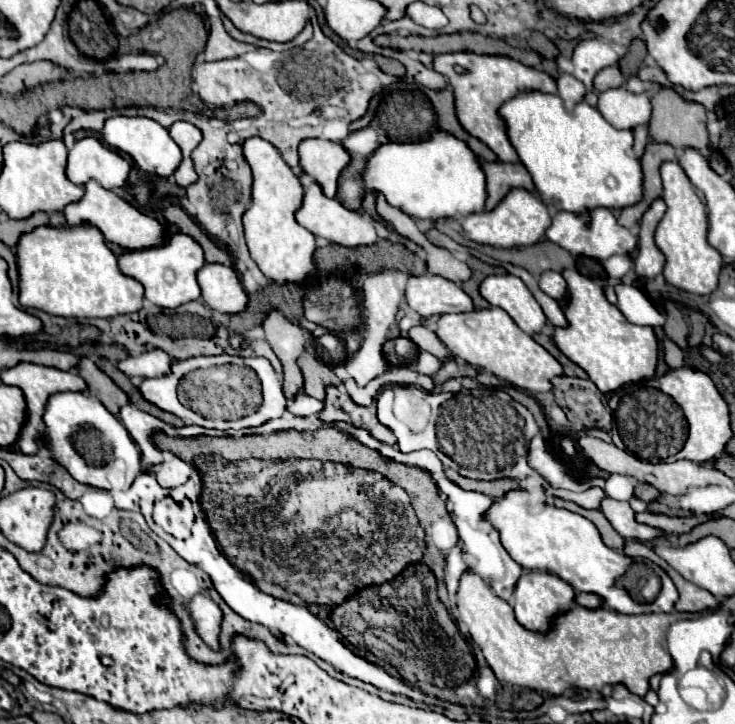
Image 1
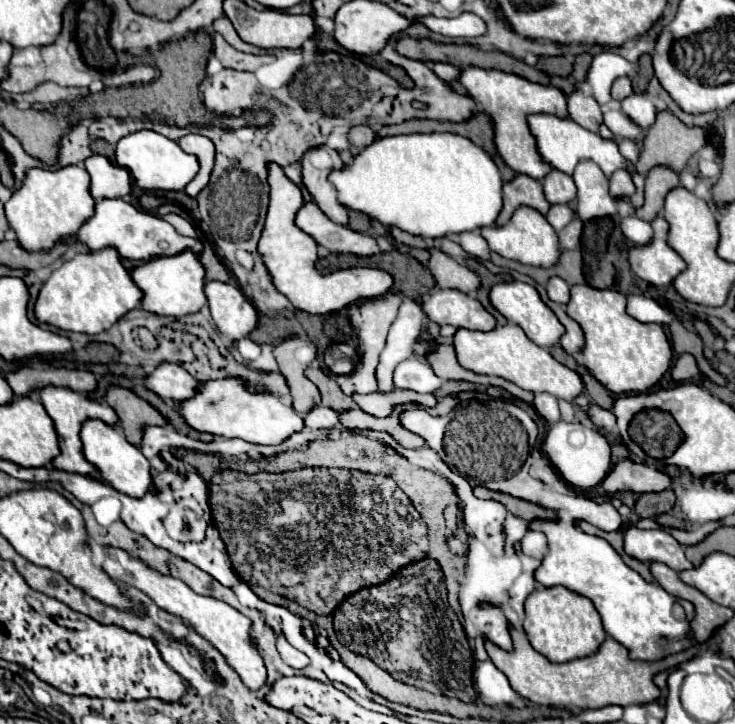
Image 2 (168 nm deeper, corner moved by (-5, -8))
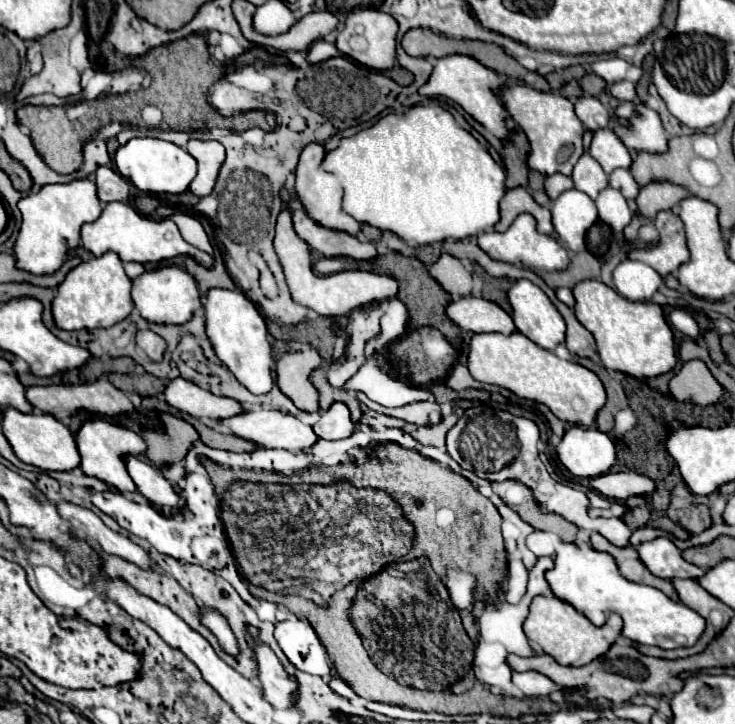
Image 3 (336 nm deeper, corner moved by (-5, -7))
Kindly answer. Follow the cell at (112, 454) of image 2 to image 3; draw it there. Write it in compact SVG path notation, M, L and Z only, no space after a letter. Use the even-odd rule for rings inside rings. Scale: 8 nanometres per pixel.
M128 457L128 473L134 479L138 493L142 493L154 505L168 505L170 509L180 509L180 495L174 485L142 457Z

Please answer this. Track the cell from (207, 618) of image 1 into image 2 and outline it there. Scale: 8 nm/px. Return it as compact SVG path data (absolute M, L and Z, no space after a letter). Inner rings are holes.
M104 548L104 552L106 552L106 562L102 568L110 578L120 580L128 586L136 586L138 590L148 594L158 608L166 610L168 614L178 616L184 624L192 626L196 630L196 634L206 638L226 658L226 662L238 672L238 676L242 678L242 682L248 688L258 690L264 686L266 668L264 668L260 654L256 652L256 648L250 642L250 620L246 616L242 616L238 610L234 610L232 606L228 606L216 598L200 596L200 594L192 592L184 582L176 580L174 576L160 576L158 572L148 568L144 562L130 558L124 550Z

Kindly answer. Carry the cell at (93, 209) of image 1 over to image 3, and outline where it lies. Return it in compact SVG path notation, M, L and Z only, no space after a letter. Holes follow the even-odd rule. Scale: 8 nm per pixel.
M106 203L102 215L96 221L84 223L82 225L82 245L86 251L90 251L96 257L100 257L108 251L114 251L122 261L158 263L158 261L172 259L178 255L190 255L196 259L196 263L208 267L208 269L214 265L214 259L208 253L196 249L194 245L190 245L182 239L176 223L172 219L160 219L160 221L148 219L126 203Z

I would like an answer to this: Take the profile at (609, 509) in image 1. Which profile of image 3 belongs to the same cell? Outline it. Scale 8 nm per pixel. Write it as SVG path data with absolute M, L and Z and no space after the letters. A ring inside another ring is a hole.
M666 537L650 541L650 543L642 543L638 547L640 559L644 561L644 565L662 579L698 579L702 577L706 571L684 561L680 555L680 549Z

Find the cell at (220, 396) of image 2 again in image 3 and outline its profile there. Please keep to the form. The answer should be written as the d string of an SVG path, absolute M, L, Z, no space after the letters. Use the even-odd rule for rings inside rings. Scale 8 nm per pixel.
M246 411L244 415L224 419L222 425L238 437L270 449L308 451L318 441L310 425L282 411Z

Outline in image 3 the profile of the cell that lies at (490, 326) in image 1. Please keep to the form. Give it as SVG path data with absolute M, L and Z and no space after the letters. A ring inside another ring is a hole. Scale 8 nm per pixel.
M480 333L470 341L468 369L476 381L498 385L522 399L544 403L562 423L570 427L590 429L598 411L606 405L606 391L598 375L578 363L558 359L554 353L538 347L522 333Z

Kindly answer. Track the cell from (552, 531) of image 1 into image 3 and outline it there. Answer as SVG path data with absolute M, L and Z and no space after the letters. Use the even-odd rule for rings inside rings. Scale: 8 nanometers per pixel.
M564 543L556 551L554 569L548 573L548 583L554 595L570 603L578 613L588 617L596 627L604 625L608 613L618 613L624 619L624 637L640 641L644 645L656 645L660 649L692 647L704 633L704 619L682 603L674 603L660 589L626 581L616 561L610 555L592 551L592 547L576 547L576 543Z

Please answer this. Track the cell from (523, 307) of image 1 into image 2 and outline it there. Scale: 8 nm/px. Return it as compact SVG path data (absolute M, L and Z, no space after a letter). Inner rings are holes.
M502 282L502 284L496 284L492 290L490 290L490 302L492 306L508 320L508 322L514 322L518 324L524 334L538 346L542 348L550 348L550 346L556 346L560 336L564 334L564 326L556 320L554 312L542 302L540 294L536 292L534 286L530 284L524 284L524 282Z

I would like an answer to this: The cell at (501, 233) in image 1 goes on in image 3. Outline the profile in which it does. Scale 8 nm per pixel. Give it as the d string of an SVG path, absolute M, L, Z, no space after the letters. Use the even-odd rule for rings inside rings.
M528 213L518 215L516 221L512 223L512 227L504 233L498 233L498 231L480 233L478 245L496 261L504 261L504 263L512 263L512 265L524 265L524 267L530 267L534 271L562 271L570 263L568 251L556 239L538 233L536 219L532 219L532 215L528 215Z

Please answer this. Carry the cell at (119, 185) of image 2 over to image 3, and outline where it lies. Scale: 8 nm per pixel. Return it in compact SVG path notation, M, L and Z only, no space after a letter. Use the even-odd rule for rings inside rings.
M98 167L96 185L98 185L98 199L102 203L128 199L128 189L130 189L128 181L110 167Z

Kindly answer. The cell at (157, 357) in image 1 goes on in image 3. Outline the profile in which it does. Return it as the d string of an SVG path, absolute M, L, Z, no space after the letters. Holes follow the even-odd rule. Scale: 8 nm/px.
M172 379L172 383L166 385L164 397L178 411L190 413L192 417L206 421L224 421L246 411L242 403L238 403L236 399L216 397L210 391L204 391L194 383L188 383L186 379Z

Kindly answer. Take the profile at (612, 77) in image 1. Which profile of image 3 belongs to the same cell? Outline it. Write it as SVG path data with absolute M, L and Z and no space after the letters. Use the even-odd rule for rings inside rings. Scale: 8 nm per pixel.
M620 81L608 87L608 93L620 101L636 101L636 89L630 81Z

